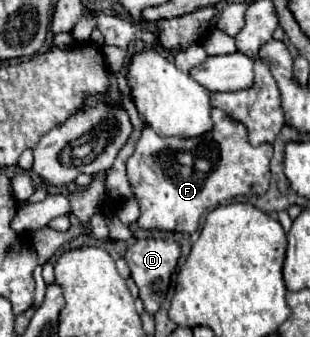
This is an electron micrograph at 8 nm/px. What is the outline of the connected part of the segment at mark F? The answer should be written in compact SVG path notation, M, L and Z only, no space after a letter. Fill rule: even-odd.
M213 109L215 127L195 139L159 137L151 127L143 129L135 153L127 159L127 177L141 207L141 229L167 229L193 233L205 209L211 209L237 195L257 195L269 189L269 161L273 145L253 147L247 141L247 127L221 109Z

